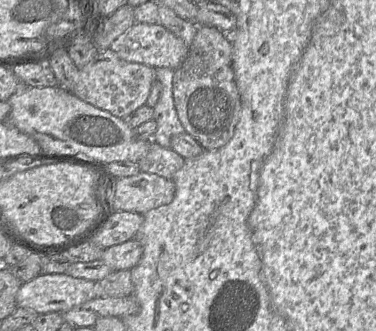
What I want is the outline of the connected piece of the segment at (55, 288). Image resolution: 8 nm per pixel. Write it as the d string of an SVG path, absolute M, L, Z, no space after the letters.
M65 273L39 274L31 281L22 283L16 303L37 314L64 313L95 298L94 284L94 281L74 278Z

